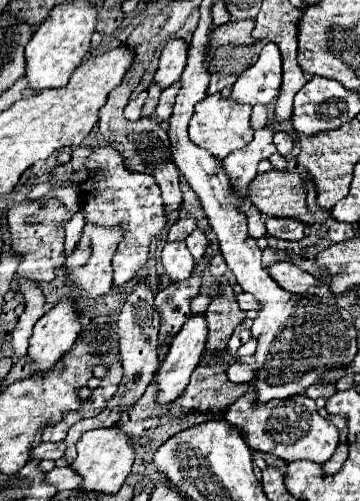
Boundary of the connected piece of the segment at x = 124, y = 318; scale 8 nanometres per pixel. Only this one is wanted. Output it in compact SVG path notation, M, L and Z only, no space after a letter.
M140 274L140 280L134 286L134 292L126 298L124 306L122 306L122 312L118 316L118 324L116 324L118 336L120 336L120 360L122 360L122 366L124 366L122 384L118 386L118 392L108 402L108 408L104 412L100 412L94 418L80 420L68 430L68 436L64 440L64 444L66 444L64 458L66 458L68 466L74 462L76 442L80 440L82 434L88 432L88 430L94 430L94 428L112 428L112 426L116 426L120 416L122 416L122 408L130 408L130 404L136 404L136 400L144 394L146 386L152 382L154 372L158 368L158 326L160 326L160 316L158 316L158 310L154 308L154 296L156 294L148 284L148 276Z

